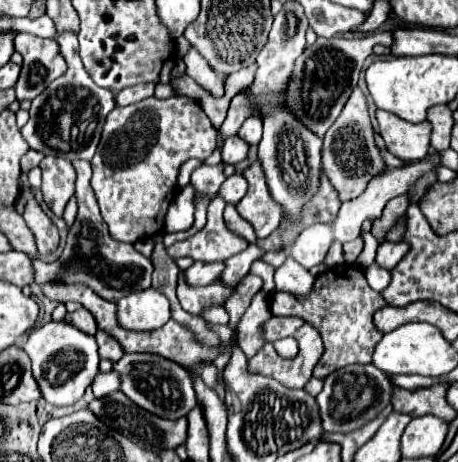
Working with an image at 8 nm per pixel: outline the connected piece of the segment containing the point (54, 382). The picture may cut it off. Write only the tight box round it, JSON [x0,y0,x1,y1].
[23,321,99,407]

